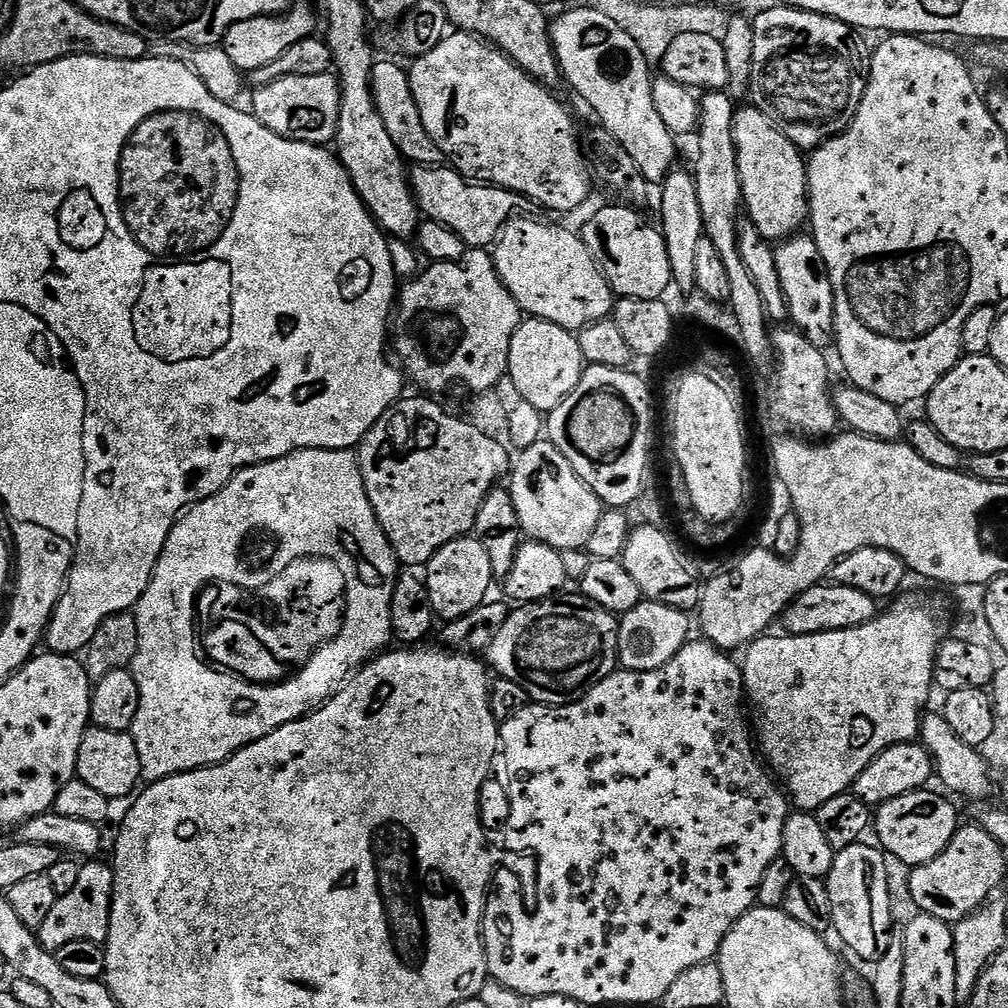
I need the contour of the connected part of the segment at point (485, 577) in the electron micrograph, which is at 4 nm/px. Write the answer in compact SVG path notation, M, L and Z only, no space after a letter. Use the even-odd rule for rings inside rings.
M471 535L442 546L438 554L426 565L426 583L430 590L430 602L434 602L434 610L441 621L457 620L478 605L489 599L488 591L492 588L492 563L494 557L489 545L480 540L472 540Z

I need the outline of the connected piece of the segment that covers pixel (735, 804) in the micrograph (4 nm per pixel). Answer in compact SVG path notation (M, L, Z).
M692 638L682 646L682 650L678 650L678 654L674 654L674 658L670 658L670 662L666 662L666 666L655 668L649 672L617 670L598 686L591 688L582 699L576 700L572 704L553 706L530 702L522 710L514 713L509 720L500 724L502 756L503 759L504 756L508 759L508 768L512 771L512 789L508 792L508 848L516 855L512 860L514 867L520 868L523 866L524 860L528 860L529 866L532 867L533 880L529 884L520 884L519 874L511 872L507 866L501 867L497 871L494 887L488 897L488 905L484 907L484 949L488 955L488 970L491 979L505 984L507 988L525 998L562 994L566 998L574 998L582 1006L588 1006L588 1004L652 1004L655 1000L657 1003L663 1001L666 990L670 990L673 982L682 975L682 970L690 970L690 966L709 963L719 953L726 934L730 934L732 927L750 909L757 907L758 890L762 886L762 874L766 874L766 866L770 866L770 862L781 859L784 851L784 827L790 815L790 800L782 791L781 785L770 775L769 769L762 763L761 757L754 747L753 729L750 727L749 721L748 724L744 721L744 708L746 712L744 674L741 665L737 661L735 664L728 656L731 655L725 649L713 644L710 640Z

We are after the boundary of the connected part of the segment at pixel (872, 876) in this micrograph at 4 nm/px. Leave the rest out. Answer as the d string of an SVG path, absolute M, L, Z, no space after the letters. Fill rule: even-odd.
M868 842L851 844L836 852L836 857L832 863L826 877L826 883L830 890L830 902L834 906L834 918L832 928L840 935L840 940L856 956L861 956L864 960L875 962L881 960L890 950L894 939L892 933L892 884L888 881L888 864L890 860L879 847L871 848Z

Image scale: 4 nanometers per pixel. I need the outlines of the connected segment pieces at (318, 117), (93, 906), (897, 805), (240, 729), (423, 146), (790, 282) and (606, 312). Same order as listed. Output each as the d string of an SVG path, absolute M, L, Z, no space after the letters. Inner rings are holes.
M335 75L283 76L273 84L255 89L251 111L268 128L287 140L304 140L307 144L329 139L330 126L338 119L338 80Z
M92 858L81 863L78 883L70 894L57 896L54 910L46 917L46 922L38 929L40 944L49 952L56 952L66 942L89 940L95 944L104 944L108 938L110 914L112 913L112 895L114 894L114 874L111 863L103 859Z
M928 791L907 792L875 809L874 833L880 839L879 847L893 861L901 860L907 866L930 862L950 846L956 829L961 827L962 819L955 806L947 800L949 797Z
M297 448L289 456L283 456L277 460L267 460L264 464L255 464L249 468L243 468L225 488L218 490L218 494L214 494L202 502L193 504L177 520L176 525L172 528L166 546L162 550L162 554L156 563L156 569L152 575L150 586L144 591L144 597L139 600L134 609L134 615L138 622L138 654L132 659L130 671L138 682L140 705L138 706L138 718L134 718L130 731L133 738L136 739L136 745L138 746L138 758L140 759L143 779L148 782L161 780L162 778L173 776L189 768L208 768L211 764L226 761L232 757L233 752L239 752L243 745L252 744L257 738L270 734L274 730L286 726L294 720L300 720L304 716L307 716L308 713L314 712L317 708L327 704L357 669L367 664L381 650L389 647L388 639L391 641L394 636L392 631L392 602L398 583L398 571L396 572L396 568L398 569L396 550L392 547L391 540L388 539L386 529L380 524L378 517L376 517L376 507L372 504L372 500L368 496L368 485L364 482L364 475L360 469L357 453L352 450L341 450L338 448Z
M377 59L372 66L372 97L376 99L377 112L386 122L386 130L390 130L390 138L394 138L405 161L416 166L440 166L445 163L444 151L436 145L434 138L430 138L430 134L426 134L426 126L422 126L422 114L418 110L418 102L414 102L405 65Z
M797 234L777 243L775 250L778 278L782 278L782 288L786 294L786 302L789 304L789 315L795 327L808 334L813 334L812 332L816 331L831 333L834 328L834 293L832 283L828 281L824 259L820 256L815 240L812 239L811 235Z
M513 218L494 245L494 259L506 287L529 317L554 322L579 334L586 326L611 317L614 293L583 239L568 228L544 220Z

